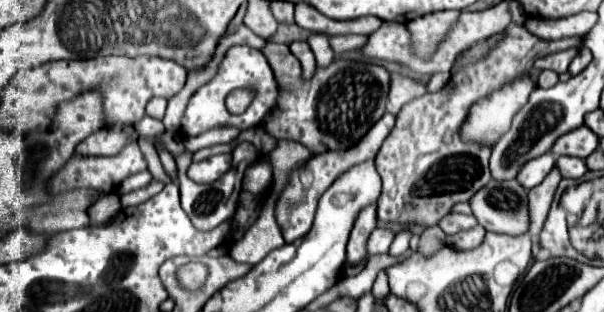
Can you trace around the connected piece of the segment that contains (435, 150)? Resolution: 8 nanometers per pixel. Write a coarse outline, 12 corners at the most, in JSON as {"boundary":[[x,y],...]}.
{"boundary":[[513,25],[487,59],[397,115],[377,219],[433,227],[491,179],[461,139],[479,99],[579,47]]}

